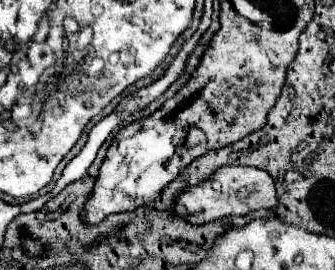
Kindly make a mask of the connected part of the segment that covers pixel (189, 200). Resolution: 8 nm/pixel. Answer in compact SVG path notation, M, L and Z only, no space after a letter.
M221 166L209 180L183 192L175 204L175 212L183 214L183 218L193 224L207 224L223 216L245 216L255 210L271 210L277 204L279 198L275 192L275 182L271 176L267 176L265 170L251 166Z

